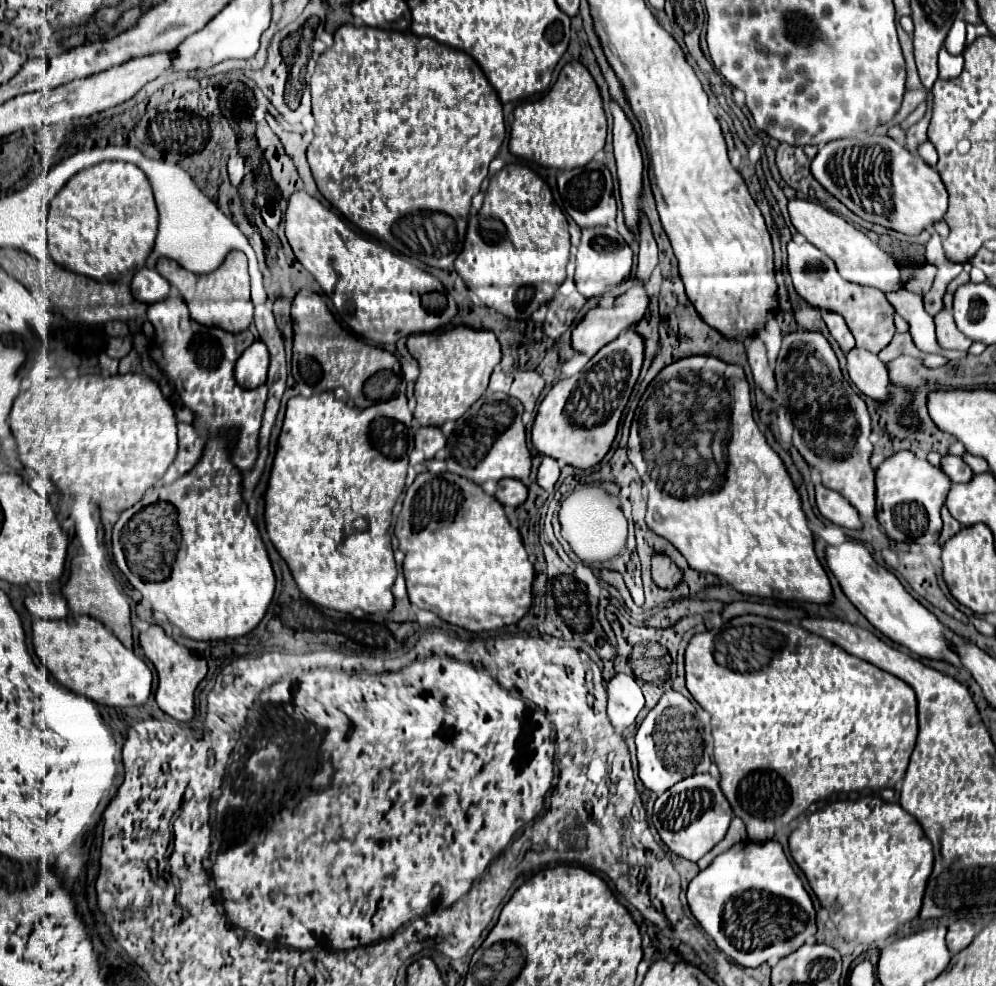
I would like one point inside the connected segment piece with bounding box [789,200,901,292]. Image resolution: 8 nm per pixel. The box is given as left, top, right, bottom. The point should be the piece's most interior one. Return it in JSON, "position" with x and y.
{"position":[859,260]}

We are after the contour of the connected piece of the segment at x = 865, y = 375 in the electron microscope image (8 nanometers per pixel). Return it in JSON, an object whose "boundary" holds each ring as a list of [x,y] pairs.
{"boundary":[[[851,350],[845,354],[847,370],[853,384],[863,396],[869,396],[877,402],[889,400],[889,372],[887,366],[867,350]]]}

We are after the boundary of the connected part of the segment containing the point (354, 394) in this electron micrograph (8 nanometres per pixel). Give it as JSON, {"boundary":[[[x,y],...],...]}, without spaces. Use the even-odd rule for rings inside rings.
{"boundary":[[[297,294],[291,306],[291,318],[293,318],[293,376],[299,384],[307,384],[313,388],[313,392],[325,392],[325,390],[337,390],[343,388],[359,406],[361,402],[371,400],[363,386],[367,380],[379,372],[379,370],[399,370],[397,358],[377,346],[369,346],[367,342],[359,340],[349,334],[345,328],[337,324],[333,314],[329,312],[327,304],[315,296]]]}

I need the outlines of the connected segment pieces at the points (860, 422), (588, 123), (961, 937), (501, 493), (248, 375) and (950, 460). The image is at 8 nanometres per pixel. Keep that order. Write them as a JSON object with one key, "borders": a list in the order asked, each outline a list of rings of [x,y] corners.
{"borders":[[[[791,332],[783,338],[783,346],[775,364],[775,380],[777,380],[777,394],[779,402],[785,408],[785,412],[791,416],[793,422],[793,446],[799,450],[799,454],[807,460],[807,464],[821,470],[823,484],[831,490],[837,490],[843,494],[861,516],[875,518],[875,470],[869,464],[873,444],[869,442],[871,434],[871,416],[867,412],[867,406],[863,398],[853,392],[849,382],[843,378],[843,372],[839,368],[839,360],[829,346],[827,338],[821,332]]],[[[577,60],[563,66],[553,88],[539,100],[515,108],[511,124],[509,152],[521,158],[539,162],[541,166],[573,168],[585,166],[593,156],[603,150],[607,138],[607,118],[603,98],[589,70]]],[[[957,920],[949,926],[949,932],[947,932],[947,946],[951,950],[951,954],[957,954],[961,952],[963,948],[967,948],[973,938],[975,938],[975,926],[967,920]]],[[[505,478],[497,484],[497,492],[495,492],[497,502],[501,502],[503,506],[521,506],[527,498],[527,488],[523,482],[513,480],[513,478]]],[[[255,340],[235,362],[235,378],[241,388],[257,388],[267,380],[269,352],[261,340]]],[[[943,456],[941,458],[941,470],[949,476],[951,482],[969,482],[969,478],[973,478],[971,468],[963,462],[961,456]]]]}

